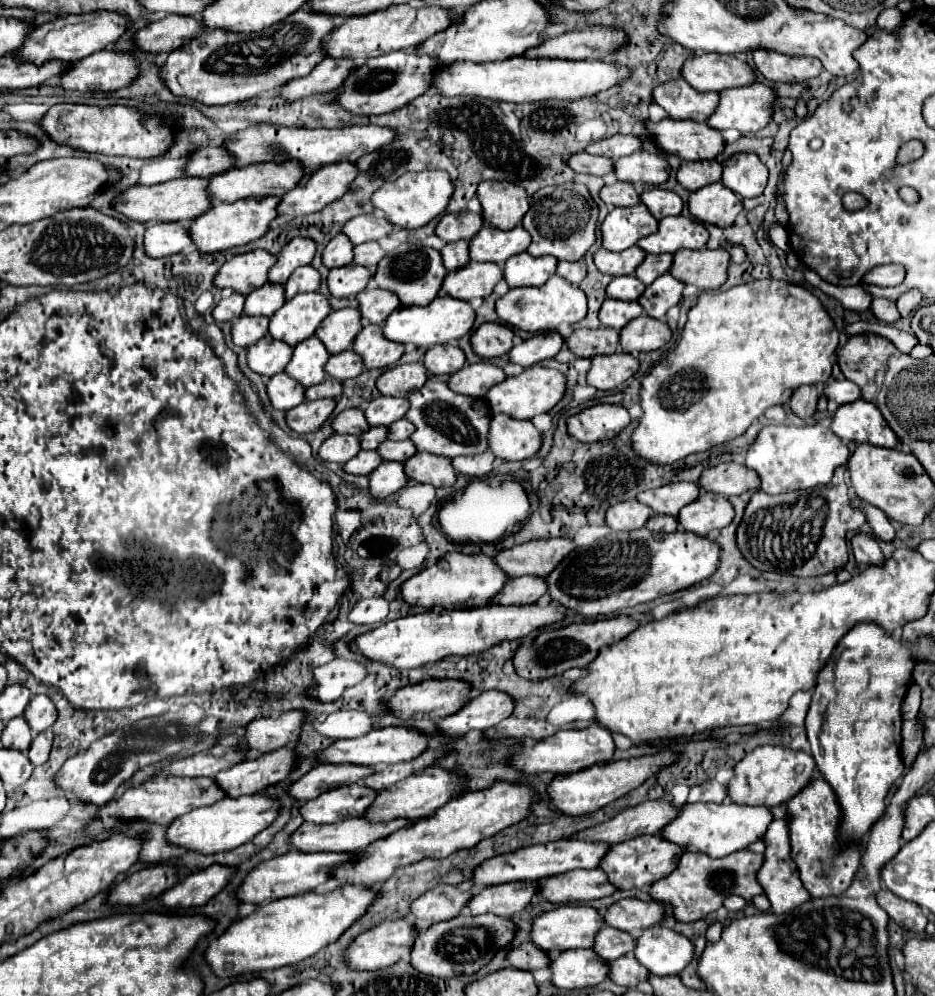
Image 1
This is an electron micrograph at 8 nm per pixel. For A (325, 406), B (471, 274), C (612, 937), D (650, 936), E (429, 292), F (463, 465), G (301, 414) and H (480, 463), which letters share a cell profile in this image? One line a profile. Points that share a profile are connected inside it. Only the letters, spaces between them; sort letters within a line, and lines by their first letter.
A G
B
C
D
E
F H

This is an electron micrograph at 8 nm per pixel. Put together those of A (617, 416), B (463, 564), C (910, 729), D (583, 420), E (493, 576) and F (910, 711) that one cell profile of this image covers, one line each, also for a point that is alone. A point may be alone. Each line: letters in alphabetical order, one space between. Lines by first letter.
A D
B E
C
F

